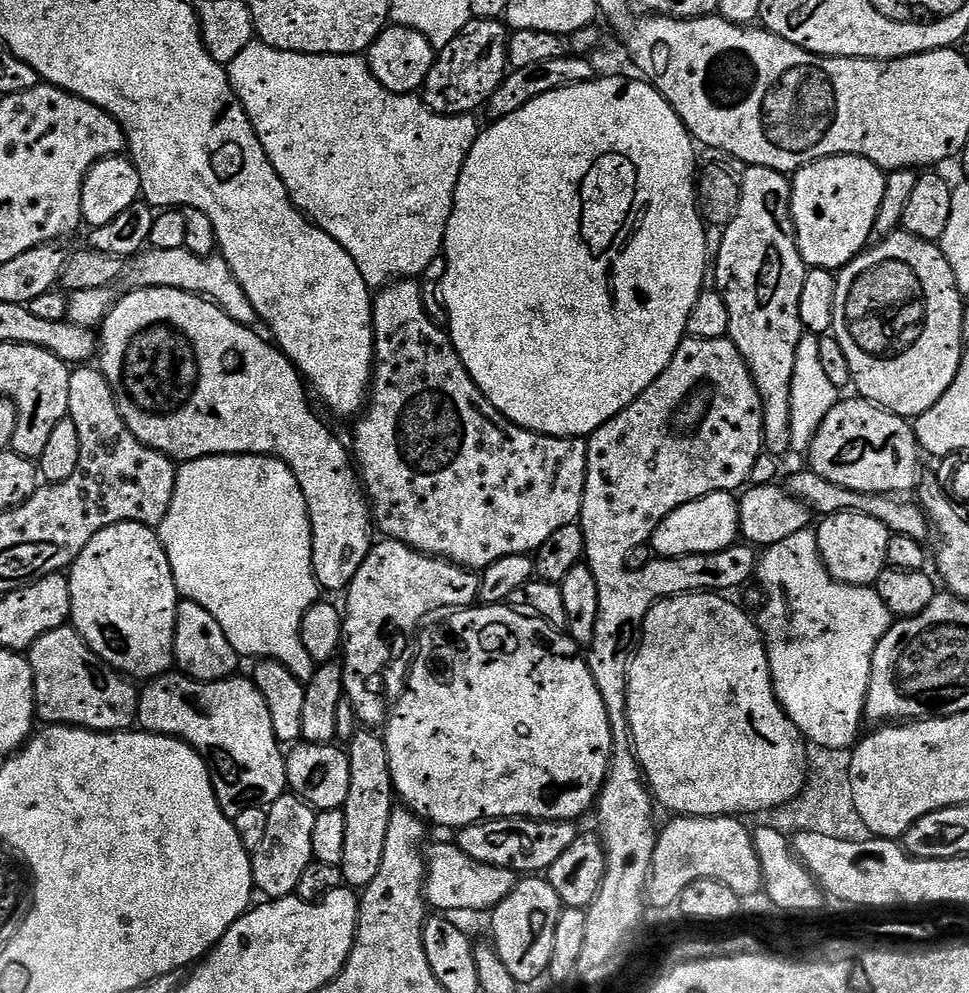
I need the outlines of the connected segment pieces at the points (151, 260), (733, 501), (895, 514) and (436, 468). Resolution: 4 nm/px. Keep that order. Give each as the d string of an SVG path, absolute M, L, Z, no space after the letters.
M186 248L178 250L149 249L141 253L135 261L136 268L132 274L133 287L136 288L172 288L186 290L188 293L204 295L215 301L224 312L230 314L232 321L251 327L257 323L258 317L254 306L242 290L242 286L234 278L233 271L223 256L196 256Z
M715 492L706 494L694 502L686 502L678 510L670 513L666 519L660 521L660 525L654 530L650 541L650 547L657 557L669 556L711 556L714 552L721 552L733 547L741 539L740 535L740 502L731 492Z
M810 470L794 473L789 478L788 484L786 483L786 490L795 500L801 500L803 504L808 505L809 509L820 518L842 514L843 512L861 512L870 518L878 518L878 522L882 522L888 527L889 533L897 536L914 538L921 542L927 541L927 536L928 539L930 536L928 518L925 516L924 509L920 507L919 503L912 502L912 504L907 504L904 501L907 499L897 498L895 495L875 496L865 492L846 490L842 486L830 483L826 478L822 478Z
M405 278L395 281L375 293L372 301L372 325L376 339L376 363L372 370L370 403L367 405L366 415L359 421L361 424L356 428L356 441L351 441L350 448L358 465L362 487L370 501L375 527L381 537L402 542L426 556L450 560L461 568L483 570L498 562L498 558L506 558L510 554L523 556L535 553L536 549L542 546L542 542L550 538L550 534L558 534L562 526L579 521L584 497L584 479L588 473L587 439L543 436L507 420L489 402L486 394L478 390L474 378L470 378L462 358L452 345L452 337L430 318L424 305L424 296L420 292L420 284L415 279Z

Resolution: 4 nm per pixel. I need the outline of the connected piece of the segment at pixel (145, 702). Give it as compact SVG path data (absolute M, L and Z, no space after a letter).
M183 674L172 675L157 676L143 685L139 727L183 740L204 757L212 771L218 802L229 818L250 810L250 806L268 808L285 796L289 791L288 761L274 734L266 698L262 698L254 681L243 674L207 682Z

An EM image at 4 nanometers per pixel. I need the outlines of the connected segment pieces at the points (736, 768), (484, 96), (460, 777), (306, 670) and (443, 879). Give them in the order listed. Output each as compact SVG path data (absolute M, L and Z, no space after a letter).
M698 592L691 596L672 596L668 600L659 600L655 606L646 614L644 626L640 633L636 657L632 659L632 665L628 671L628 725L632 731L632 747L636 750L636 760L640 763L640 771L644 774L644 779L654 797L655 803L660 804L664 808L669 808L672 814L680 818L689 816L734 816L737 818L748 818L751 812L771 813L777 808L783 808L785 804L789 804L791 800L795 800L804 790L805 784L808 782L808 744L803 736L801 736L798 726L794 726L794 722L790 722L790 718L784 712L784 708L778 702L778 698L774 694L774 686L772 685L772 675L770 674L770 662L768 661L768 646L764 643L764 634L760 630L760 625L755 619L752 620L739 608L736 604L731 604L729 597L724 594L713 594L710 592Z
M469 20L467 26L460 31L445 48L436 52L436 61L432 63L430 74L426 74L422 99L424 105L432 112L443 116L463 116L475 113L475 108L483 109L487 105L488 97L503 82L508 63L509 29L500 20Z
M504 604L461 608L449 616L452 617L445 624L419 637L420 653L415 653L404 693L395 701L388 722L382 728L386 750L390 754L390 774L395 795L399 799L401 796L408 811L415 812L421 820L428 822L432 819L434 823L453 830L478 824L482 820L527 818L579 821L579 816L595 805L608 773L608 763L612 760L612 731L606 706L602 702L602 694L598 694L588 661L582 655L581 645L575 644L571 636L561 629L552 628L538 618L526 618Z
M207 456L201 460L181 463L176 469L174 498L170 502L166 518L158 526L158 535L170 558L170 570L174 574L176 589L180 591L181 597L198 602L198 606L203 606L205 610L210 610L210 614L214 614L214 622L222 626L222 634L226 634L226 642L234 646L237 657L256 656L260 660L277 660L287 666L301 682L311 680L317 665L313 664L310 654L306 654L306 646L302 646L300 627L306 610L310 610L310 606L318 600L318 585L312 565L312 523L308 517L302 486L282 461L273 456Z
M459 843L436 844L426 852L426 879L424 882L424 894L429 905L436 907L440 914L456 914L452 912L484 912L491 913L493 908L500 905L506 897L515 890L518 883L517 873L506 870L502 866L490 866L480 864L470 854L462 854Z

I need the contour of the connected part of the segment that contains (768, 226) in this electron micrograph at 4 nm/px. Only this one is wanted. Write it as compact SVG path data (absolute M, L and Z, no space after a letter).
M749 167L745 176L739 177L740 181L740 201L738 202L738 210L734 214L734 218L723 229L724 237L722 238L722 246L718 250L718 258L714 265L716 270L716 291L722 294L722 298L726 302L726 311L730 314L730 326L728 327L727 339L734 342L734 346L738 346L738 354L742 354L742 358L748 364L748 369L752 375L754 386L760 395L760 420L764 424L764 452L771 454L777 458L784 458L792 452L792 435L790 434L790 390L792 389L792 379L794 378L794 358L798 354L798 342L805 336L805 330L802 326L802 318L798 314L798 298L802 298L802 282L806 282L806 274L809 267L805 264L800 247L796 245L796 227L792 224L792 185L789 177L783 172L774 170L773 168Z

